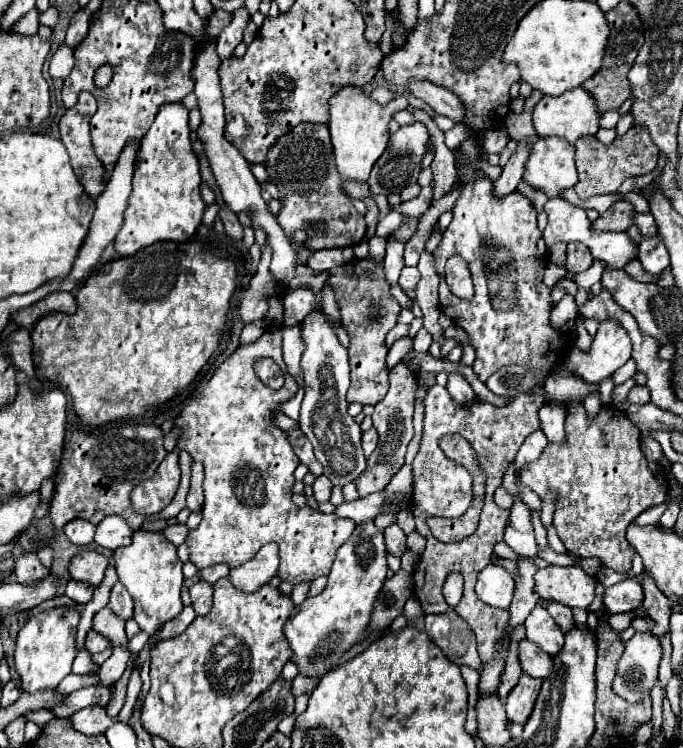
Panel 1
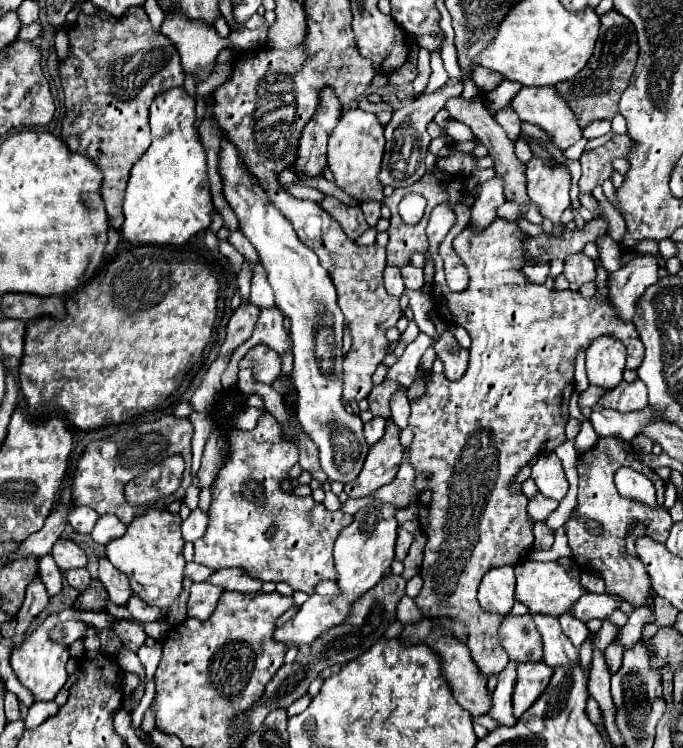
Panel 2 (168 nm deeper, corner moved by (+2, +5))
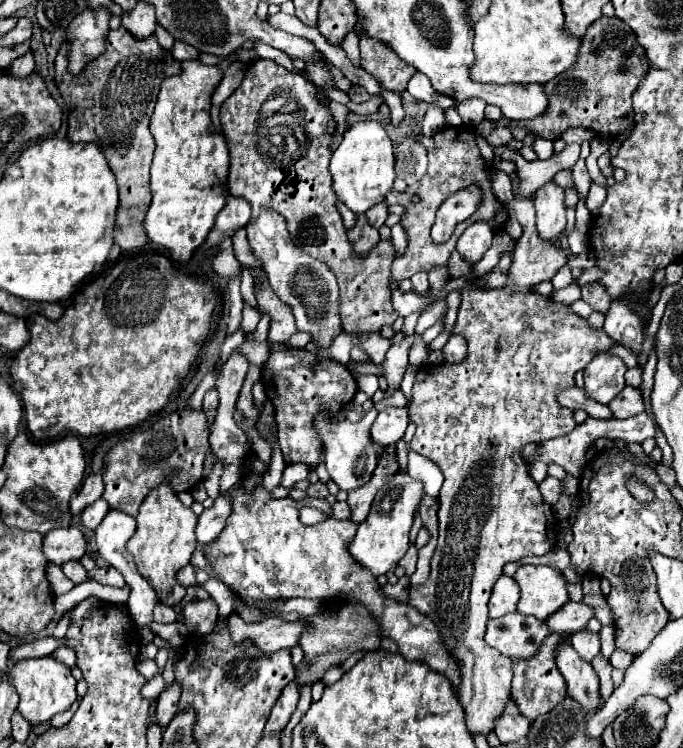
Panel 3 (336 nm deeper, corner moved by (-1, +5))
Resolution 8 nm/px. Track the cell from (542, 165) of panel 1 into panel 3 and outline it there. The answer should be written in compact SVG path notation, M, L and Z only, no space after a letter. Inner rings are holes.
M553 182L535 192L537 232L541 238L553 240L565 230L565 190Z

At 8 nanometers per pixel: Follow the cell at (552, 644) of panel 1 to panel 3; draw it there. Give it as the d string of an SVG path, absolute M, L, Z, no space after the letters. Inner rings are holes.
M561 636L555 648L555 664L567 680L567 692L583 706L587 714L593 714L599 702L599 678L591 664L579 660L575 648L571 648L565 636Z

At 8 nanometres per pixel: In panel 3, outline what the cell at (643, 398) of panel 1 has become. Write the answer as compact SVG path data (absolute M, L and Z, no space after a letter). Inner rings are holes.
M625 386L623 392L619 392L619 396L615 396L615 400L609 404L609 408L611 408L615 418L631 418L635 414L645 412L641 388Z

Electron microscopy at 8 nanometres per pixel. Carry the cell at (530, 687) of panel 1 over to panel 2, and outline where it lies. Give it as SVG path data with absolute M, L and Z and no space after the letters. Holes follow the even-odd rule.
M524 662L518 664L518 678L512 694L514 704L514 716L520 718L544 692L552 678L552 668L548 668L544 662Z

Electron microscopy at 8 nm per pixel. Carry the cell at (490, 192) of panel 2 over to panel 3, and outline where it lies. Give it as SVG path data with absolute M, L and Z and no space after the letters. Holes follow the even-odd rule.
M479 220L473 222L463 236L457 242L457 250L461 252L461 256L467 262L479 262L485 254L485 250L491 246L491 238L493 238L493 228L487 220Z

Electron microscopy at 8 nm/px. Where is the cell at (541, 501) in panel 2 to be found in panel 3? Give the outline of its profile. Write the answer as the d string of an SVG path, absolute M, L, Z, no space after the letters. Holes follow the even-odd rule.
M545 478L541 484L539 484L539 490L541 490L541 494L543 494L543 500L547 502L547 504L555 504L557 500L559 500L559 496L561 496L561 482L557 480L557 478Z

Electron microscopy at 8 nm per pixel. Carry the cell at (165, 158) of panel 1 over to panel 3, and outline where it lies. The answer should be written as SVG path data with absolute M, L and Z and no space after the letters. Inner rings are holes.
M193 60L193 62L183 62L183 72L179 76L171 76L171 78L165 78L163 84L161 84L161 90L159 90L159 96L157 96L157 104L155 104L155 110L153 110L153 116L151 116L151 134L155 138L155 156L153 156L153 164L151 164L151 204L149 204L149 210L145 214L145 220L143 220L143 228L145 228L145 234L149 238L149 242L153 244L161 244L165 246L171 254L173 254L173 260L177 262L189 262L195 248L199 248L207 234L211 232L213 224L215 224L215 216L217 212L225 206L225 194L227 194L227 172L229 172L229 148L227 148L227 142L223 140L221 134L217 134L215 126L211 124L211 118L209 118L209 108L211 108L211 94L215 92L217 84L221 82L223 74L217 70L217 66L205 66L201 64L199 60Z

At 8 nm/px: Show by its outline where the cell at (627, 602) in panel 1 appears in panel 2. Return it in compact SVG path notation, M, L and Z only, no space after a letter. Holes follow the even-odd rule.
M584 592L578 602L570 608L570 614L582 622L588 622L592 618L600 618L604 620L606 616L610 616L614 610L618 610L618 604L622 600L618 596L610 596L610 594L590 594Z

